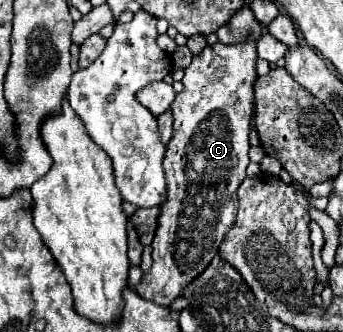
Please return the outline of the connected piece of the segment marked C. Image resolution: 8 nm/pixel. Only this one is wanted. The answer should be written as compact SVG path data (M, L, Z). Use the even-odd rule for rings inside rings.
M245 39L237 45L207 45L199 55L193 57L191 65L185 69L183 85L185 91L179 93L171 105L173 117L175 117L175 133L173 139L167 143L165 153L165 175L167 175L167 199L161 205L159 215L159 227L153 239L153 267L149 273L143 275L139 285L135 287L137 295L153 301L157 305L169 307L183 289L211 263L211 259L217 255L219 245L225 237L225 233L233 227L235 215L237 215L237 187L245 179L245 169L249 165L249 127L255 107L255 95L253 95L253 83L257 79L255 73L257 63L257 41Z

